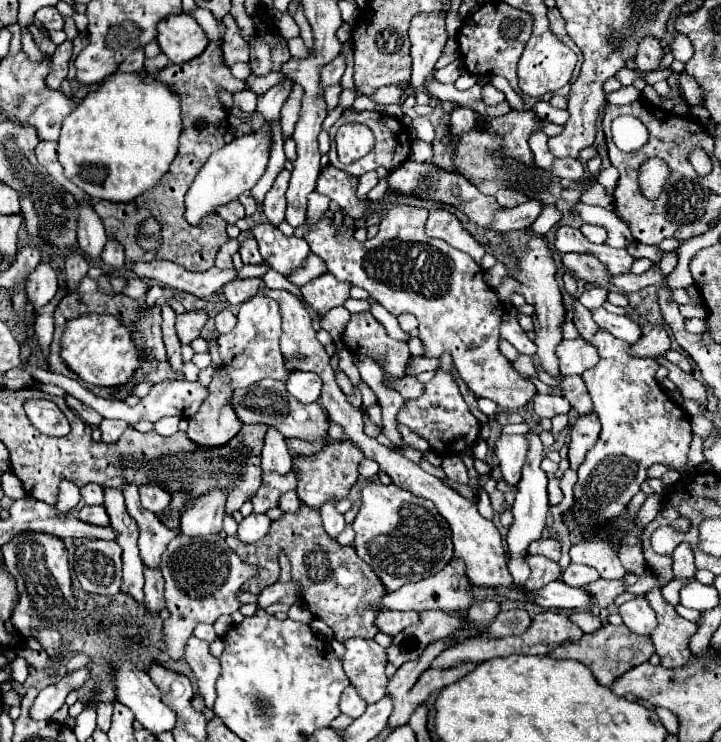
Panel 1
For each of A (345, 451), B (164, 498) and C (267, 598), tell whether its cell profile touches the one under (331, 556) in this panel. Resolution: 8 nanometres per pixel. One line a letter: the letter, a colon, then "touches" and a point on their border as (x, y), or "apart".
A: touches (310, 506)
B: apart
C: touches (300, 585)

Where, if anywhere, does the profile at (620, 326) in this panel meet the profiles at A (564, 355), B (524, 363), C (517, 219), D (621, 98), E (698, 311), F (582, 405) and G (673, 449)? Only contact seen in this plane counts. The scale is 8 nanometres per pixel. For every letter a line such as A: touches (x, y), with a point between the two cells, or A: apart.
A: apart
B: apart
C: apart
D: apart
E: apart
F: apart
G: touches (614, 334)

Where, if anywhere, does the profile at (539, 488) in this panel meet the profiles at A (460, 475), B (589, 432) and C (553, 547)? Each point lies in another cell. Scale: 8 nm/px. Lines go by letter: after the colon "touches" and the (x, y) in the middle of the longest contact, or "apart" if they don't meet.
A: apart
B: apart
C: touches (531, 542)

